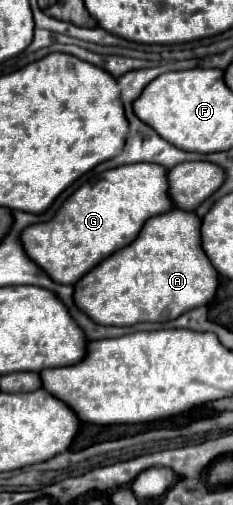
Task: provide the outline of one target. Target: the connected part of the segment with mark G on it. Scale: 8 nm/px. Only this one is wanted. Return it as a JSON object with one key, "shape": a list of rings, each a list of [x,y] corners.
{"shape":[[[137,163],[101,173],[93,183],[81,185],[57,211],[53,221],[31,225],[23,231],[25,249],[33,261],[47,269],[57,283],[75,285],[115,251],[131,245],[147,219],[175,209],[169,197],[169,171],[161,165]]]}

